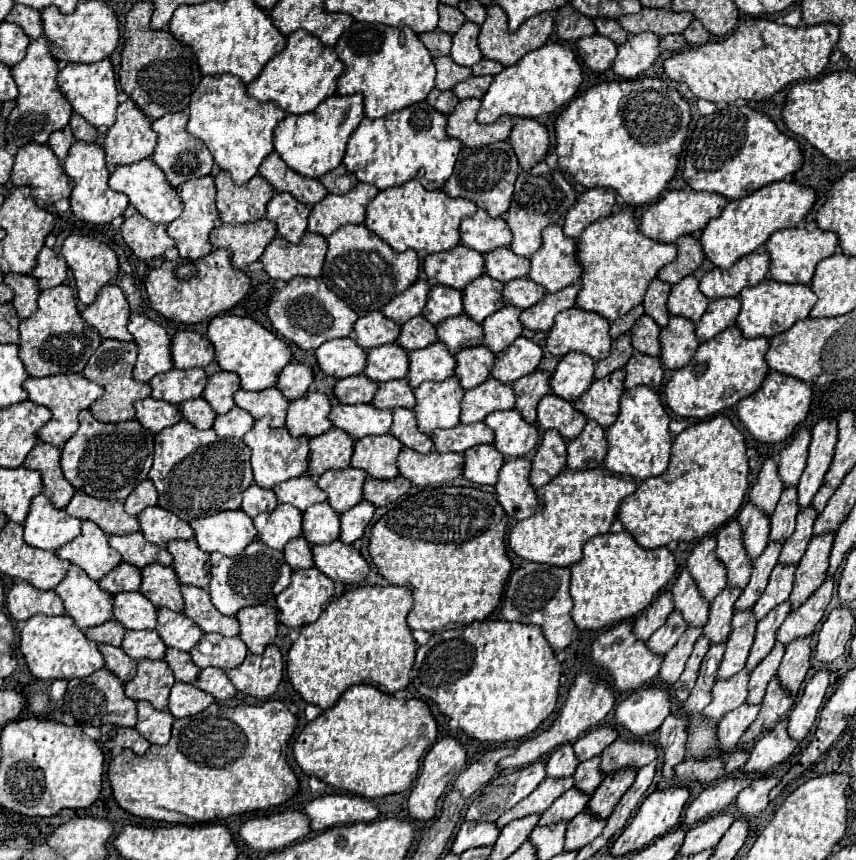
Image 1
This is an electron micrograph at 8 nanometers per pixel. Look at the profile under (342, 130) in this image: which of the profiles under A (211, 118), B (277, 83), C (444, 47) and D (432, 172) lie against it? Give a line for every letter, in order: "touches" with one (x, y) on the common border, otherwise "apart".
A: touches (274, 131)
B: touches (311, 110)
C: apart
D: touches (348, 139)

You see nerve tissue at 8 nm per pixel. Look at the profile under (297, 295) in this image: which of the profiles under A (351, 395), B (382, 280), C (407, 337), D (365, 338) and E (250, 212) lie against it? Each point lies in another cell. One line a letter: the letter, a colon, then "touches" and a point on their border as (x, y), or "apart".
A: apart
B: touches (340, 297)
C: apart
D: touches (354, 325)
E: apart

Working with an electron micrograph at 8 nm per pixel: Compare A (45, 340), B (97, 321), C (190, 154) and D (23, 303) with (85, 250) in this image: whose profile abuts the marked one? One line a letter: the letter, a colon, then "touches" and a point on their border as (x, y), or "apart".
A: touches (76, 297)
B: touches (98, 293)
C: apart
D: apart

